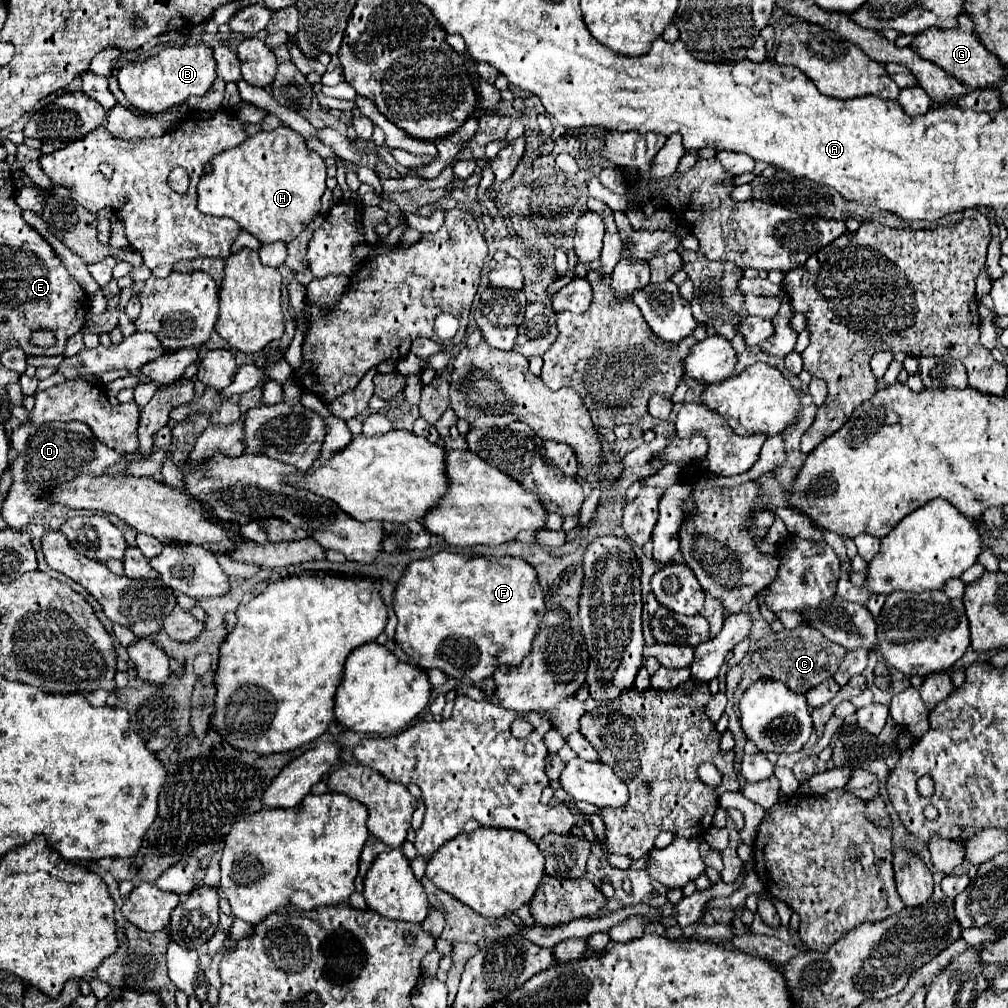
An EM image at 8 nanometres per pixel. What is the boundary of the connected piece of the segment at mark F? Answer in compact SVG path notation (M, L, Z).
M447 550L437 552L437 554L433 554L431 558L425 558L425 560L413 560L407 566L403 578L397 584L395 598L393 598L393 608L395 608L395 614L399 618L395 640L401 644L401 648L409 656L409 662L415 664L415 666L419 666L419 668L439 668L449 678L455 678L459 682L481 682L481 680L493 676L495 668L499 668L499 666L515 668L517 664L521 664L521 660L531 652L533 638L537 636L537 632L541 628L541 620L543 620L543 616L547 612L547 608L545 608L545 596L543 596L543 588L539 586L537 572L523 558L513 558L513 556L501 556L501 558L483 558L483 556L477 556L477 558L467 558L467 556L461 556L461 554L447 552Z

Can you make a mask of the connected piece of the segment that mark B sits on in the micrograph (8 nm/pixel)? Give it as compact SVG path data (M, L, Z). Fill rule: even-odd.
M207 44L167 46L147 60L129 60L117 72L117 82L127 102L143 112L163 112L189 96L203 96L215 80L215 58Z

